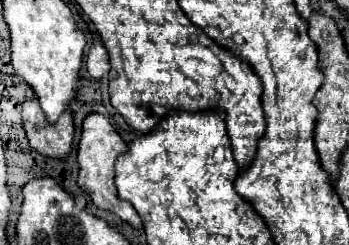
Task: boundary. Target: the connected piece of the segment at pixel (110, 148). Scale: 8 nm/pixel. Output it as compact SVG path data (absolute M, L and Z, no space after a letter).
M94 111L88 113L86 119L82 121L82 137L80 137L80 143L78 143L78 165L80 165L78 185L92 197L92 201L98 207L116 213L120 219L124 219L132 227L142 227L142 221L136 213L136 209L130 203L124 203L124 201L118 199L116 185L114 185L114 163L116 163L116 157L124 151L126 151L126 143L118 135L118 131L110 125L108 117L104 117L100 113L94 113Z

